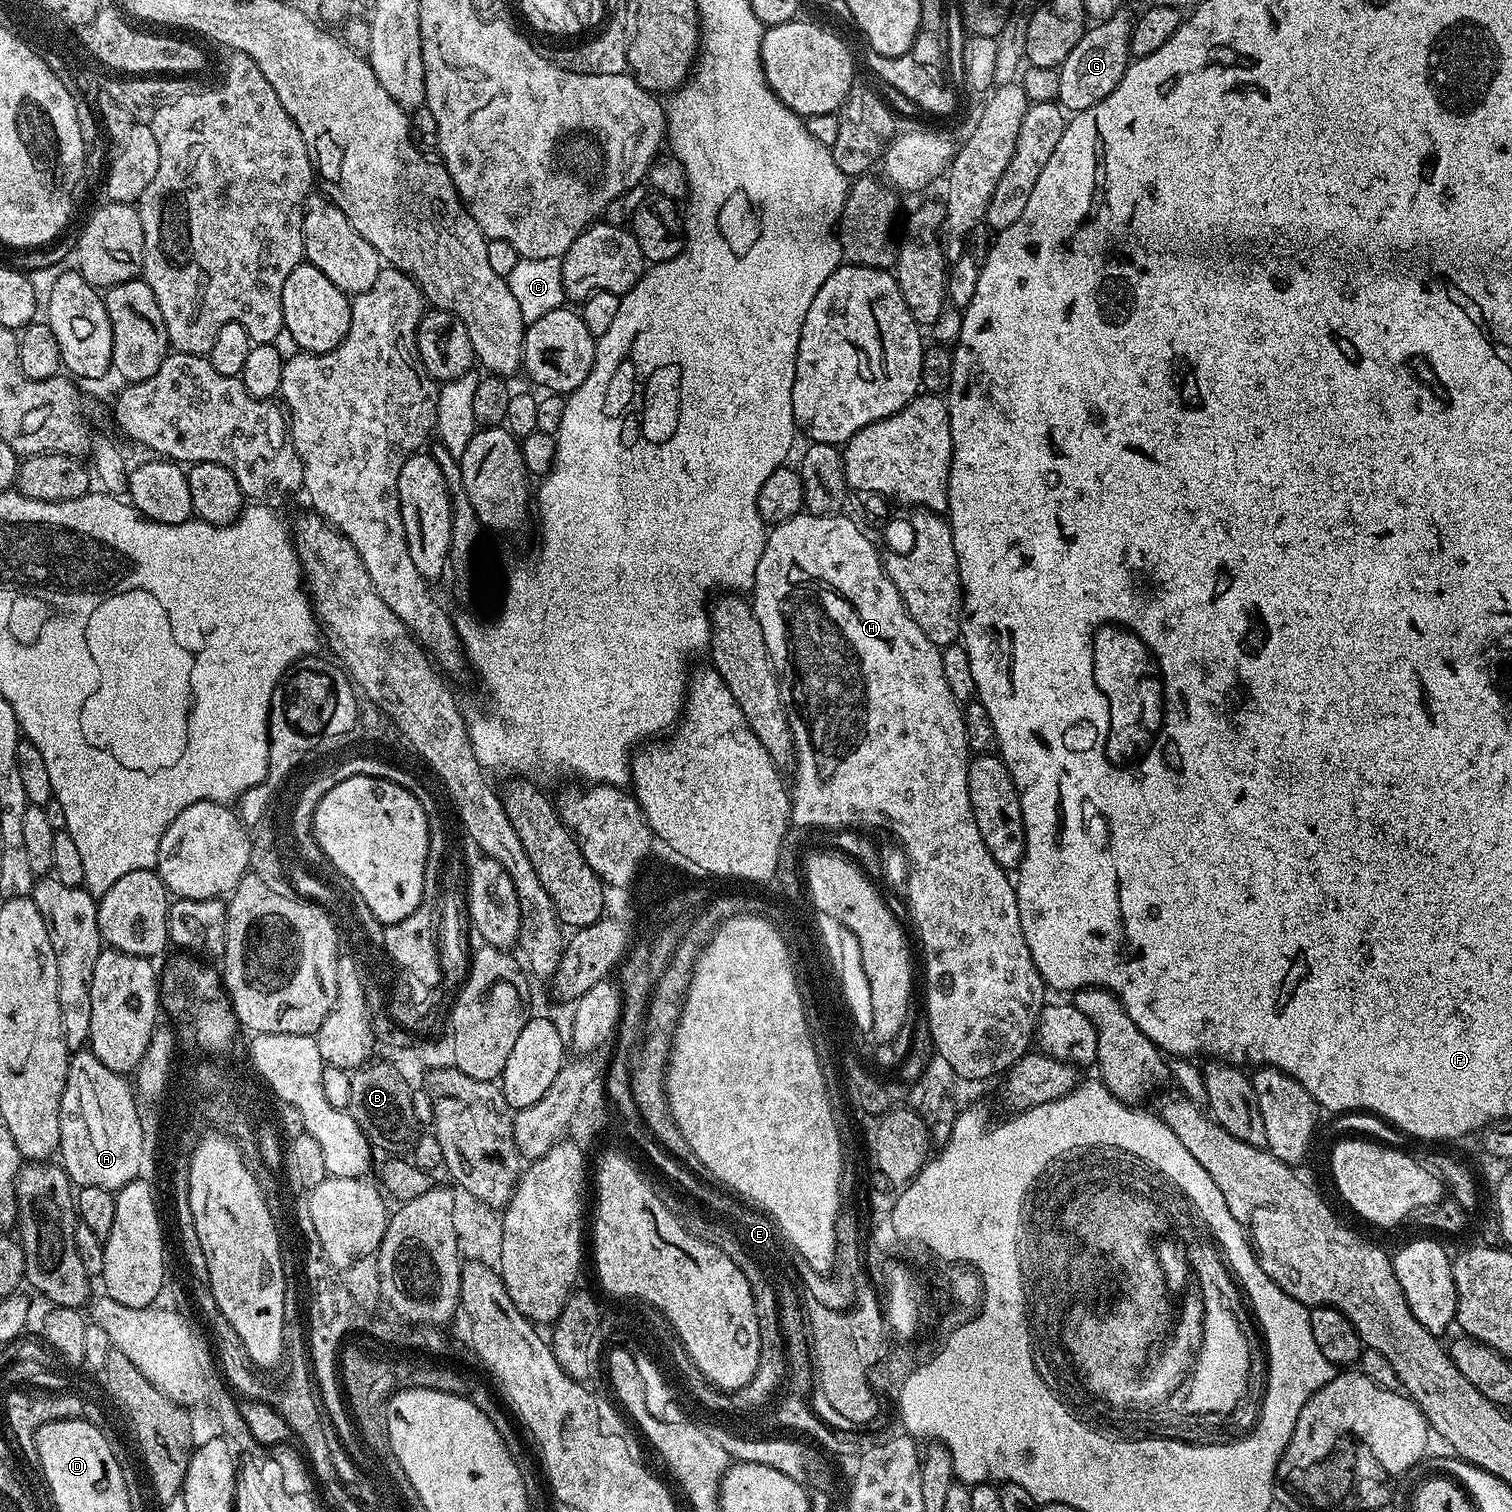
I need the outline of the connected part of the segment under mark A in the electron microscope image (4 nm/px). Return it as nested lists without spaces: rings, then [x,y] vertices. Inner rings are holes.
[[[76,1050],[68,1058],[68,1077],[62,1090],[59,1163],[77,1189],[98,1186],[117,1193],[141,1175],[144,1124],[136,1109],[133,1085],[121,1073],[102,1066],[90,1050]]]

